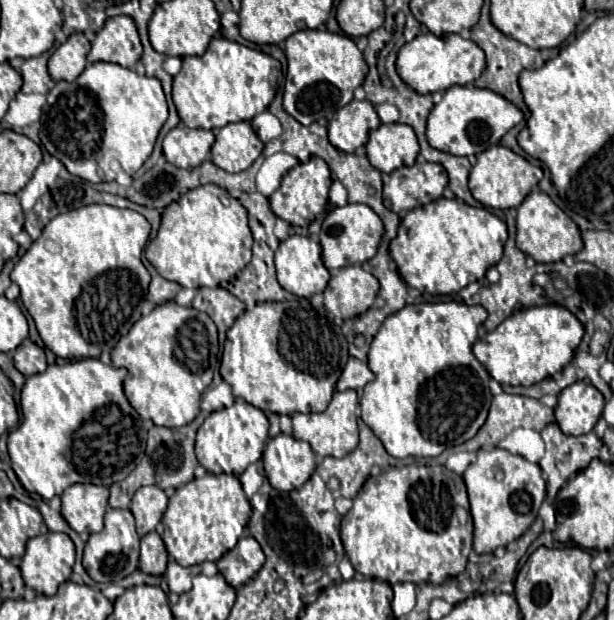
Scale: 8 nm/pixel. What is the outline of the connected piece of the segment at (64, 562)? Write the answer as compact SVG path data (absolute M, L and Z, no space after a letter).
M48 531L48 533L42 533L42 535L30 539L26 545L26 553L22 557L22 565L20 565L24 583L40 595L48 595L48 597L54 595L58 591L58 587L70 579L74 557L76 557L74 543L66 533Z

